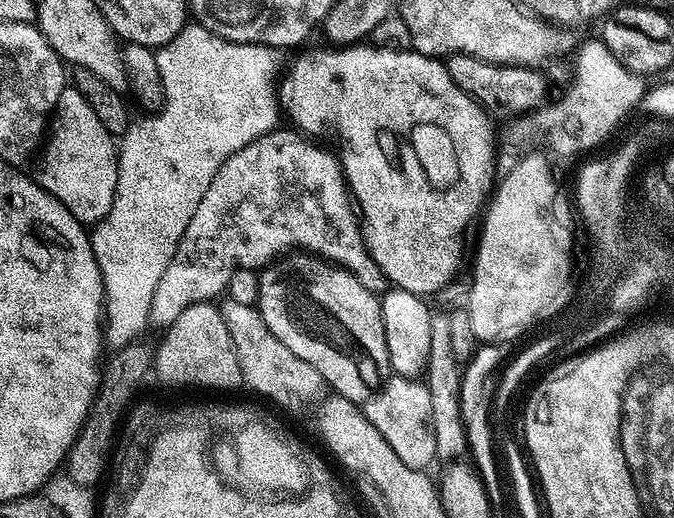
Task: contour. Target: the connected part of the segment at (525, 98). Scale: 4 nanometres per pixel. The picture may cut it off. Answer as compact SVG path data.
M458 54L457 56L450 56L447 57L446 60L447 66L448 66L448 73L450 74L450 78L454 78L454 82L467 96L472 96L480 103L480 107L487 110L489 113L497 114L496 112L501 112L502 115L516 118L520 116L521 114L529 113L529 112L535 112L537 109L541 107L545 103L546 97L544 95L548 92L548 84L546 81L544 81L544 76L542 73L540 73L540 70L537 70L535 67L532 66L509 66L506 64L487 64L484 60L479 60L478 58L474 58L470 54Z

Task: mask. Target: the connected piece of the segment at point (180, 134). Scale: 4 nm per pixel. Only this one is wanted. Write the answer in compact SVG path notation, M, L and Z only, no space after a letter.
M195 22L185 24L178 34L155 49L158 74L162 74L164 107L151 117L152 140L136 140L132 144L132 176L125 175L116 183L114 202L103 220L91 229L94 258L104 283L104 319L102 332L109 349L121 347L122 341L112 336L115 324L144 324L154 286L174 258L174 250L190 222L206 186L214 182L214 174L242 146L265 136L281 123L282 105L278 99L278 81L285 67L285 53L265 44L239 44L215 36Z

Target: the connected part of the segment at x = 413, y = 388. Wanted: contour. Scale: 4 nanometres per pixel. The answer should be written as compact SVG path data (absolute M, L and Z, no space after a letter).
M389 375L383 381L386 390L381 388L373 391L371 399L362 406L364 416L390 442L390 450L398 454L401 462L406 462L406 466L427 469L428 463L436 460L436 443L434 442L434 426L437 421L432 417L434 409L430 402L427 383L416 378L407 376Z

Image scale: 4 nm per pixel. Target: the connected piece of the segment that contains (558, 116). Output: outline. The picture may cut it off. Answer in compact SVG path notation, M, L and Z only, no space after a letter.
M603 39L588 40L576 56L576 77L561 100L543 105L543 113L550 114L546 126L554 142L565 148L583 148L594 144L608 132L617 117L624 115L635 102L641 102L646 91L645 81L638 74L626 70L614 54L604 45Z

